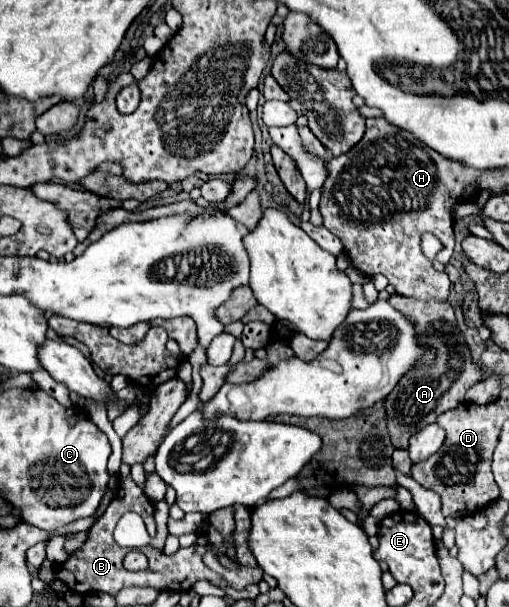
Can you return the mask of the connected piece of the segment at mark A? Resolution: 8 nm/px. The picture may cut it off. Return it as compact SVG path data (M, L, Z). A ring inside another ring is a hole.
M393 293L389 295L389 303L417 321L417 329L425 331L429 343L437 347L437 365L433 365L433 369L415 369L409 377L405 377L405 381L401 381L401 385L397 385L395 393L385 399L391 443L395 447L407 447L411 435L435 423L435 419L447 409L453 409L465 401L467 389L481 381L483 369L471 361L471 351L457 327L453 307L447 301L417 301Z

